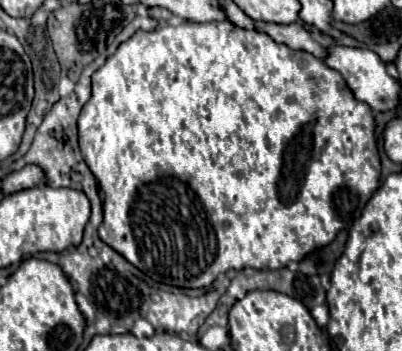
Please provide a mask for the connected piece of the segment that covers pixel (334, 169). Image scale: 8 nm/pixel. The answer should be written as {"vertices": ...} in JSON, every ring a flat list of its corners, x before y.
{"vertices":[[173,16,167,26,150,32,138,30,132,38,122,42,104,66,92,74,92,96,80,112,78,136,84,162,96,176,104,196,100,238,152,280,178,288,208,288,218,274,224,274,230,268,242,270,250,266,256,270,280,270,290,262,300,262,316,248,334,242,338,232,346,226,346,222,342,222,342,192,350,194,354,218,358,218,370,196,380,186,382,166,372,108,354,98,342,74,310,52,290,50,288,46,274,42,268,34,238,28,230,20,205,24]]}

